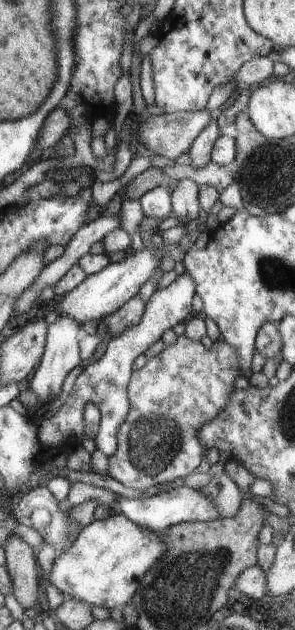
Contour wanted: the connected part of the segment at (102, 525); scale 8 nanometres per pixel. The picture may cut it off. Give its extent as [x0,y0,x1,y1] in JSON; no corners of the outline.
[49,510,168,610]

